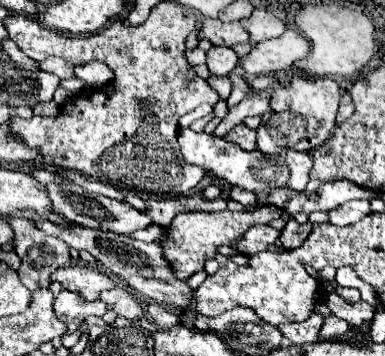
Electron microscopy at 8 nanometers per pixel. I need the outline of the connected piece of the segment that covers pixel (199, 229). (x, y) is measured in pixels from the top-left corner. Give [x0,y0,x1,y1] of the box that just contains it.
[161,205,281,280]

